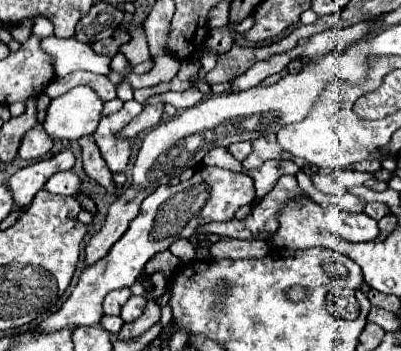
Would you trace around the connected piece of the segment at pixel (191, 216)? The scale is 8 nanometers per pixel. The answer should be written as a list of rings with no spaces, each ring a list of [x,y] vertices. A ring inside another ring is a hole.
[[[200,167],[196,169],[190,181],[180,181],[178,185],[160,185],[154,193],[150,193],[144,199],[140,215],[130,223],[128,231],[114,245],[114,249],[110,249],[110,253],[104,257],[102,263],[86,267],[82,271],[72,295],[66,299],[60,311],[46,317],[36,327],[36,335],[56,333],[60,329],[80,327],[80,325],[98,325],[104,315],[102,303],[106,295],[114,289],[130,287],[138,279],[150,257],[154,257],[158,251],[168,249],[180,237],[188,239],[196,231],[196,227],[204,223],[230,221],[234,213],[240,207],[250,205],[254,197],[256,189],[254,189],[254,179],[250,175],[220,167]]]

